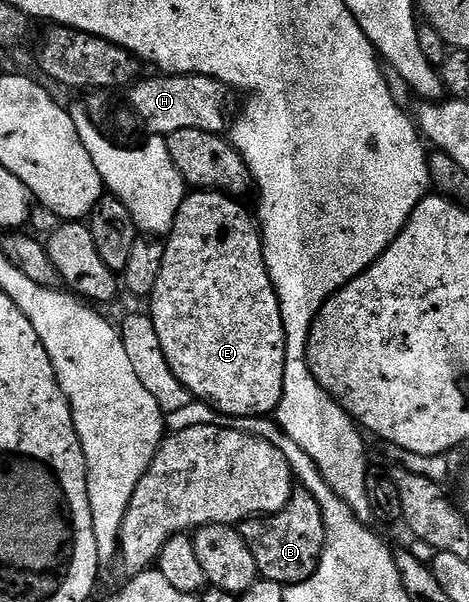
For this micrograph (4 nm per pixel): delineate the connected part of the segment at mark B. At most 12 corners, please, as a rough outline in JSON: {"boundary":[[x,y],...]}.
{"boundary":[[292,490],[285,509],[244,519],[262,578],[290,585],[319,568],[321,507]]}

